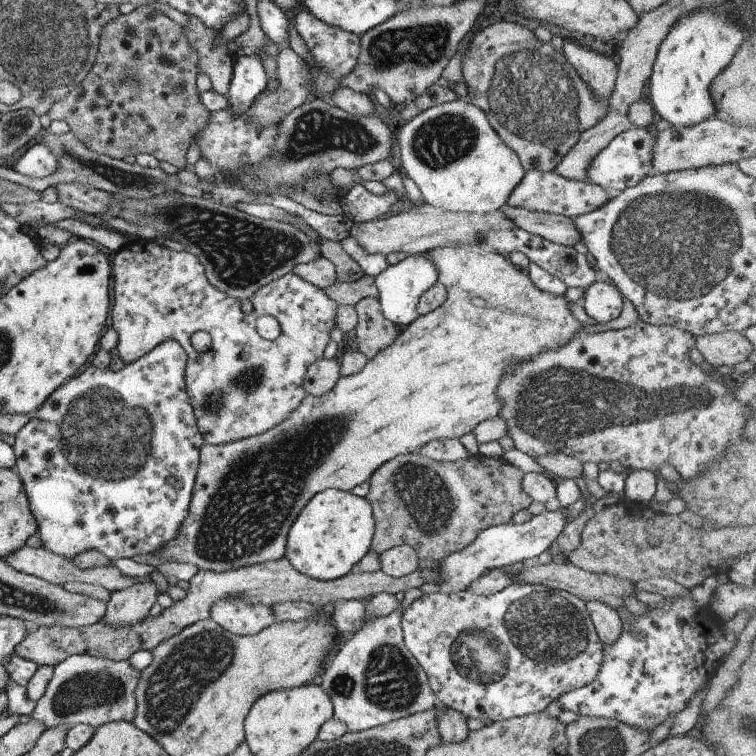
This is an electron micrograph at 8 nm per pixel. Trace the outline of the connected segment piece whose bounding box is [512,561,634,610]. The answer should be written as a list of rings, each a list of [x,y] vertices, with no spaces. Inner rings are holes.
[[[553,561],[550,564],[541,565],[540,563],[525,564],[520,570],[520,574],[514,576],[514,583],[528,583],[544,585],[554,590],[566,590],[574,596],[578,596],[584,601],[600,601],[616,610],[622,604],[622,596],[624,594],[634,594],[634,586],[628,580],[620,580],[620,578],[612,578],[612,576],[600,573],[591,573],[582,570],[580,567],[572,563],[558,564]]]

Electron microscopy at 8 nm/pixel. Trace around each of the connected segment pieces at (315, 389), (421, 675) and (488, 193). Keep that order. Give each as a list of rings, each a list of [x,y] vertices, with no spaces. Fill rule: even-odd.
[[[320,359],[310,365],[304,374],[304,392],[306,395],[322,396],[336,386],[336,382],[343,375],[340,372],[340,364],[335,359]]]
[[[396,611],[366,622],[341,644],[322,675],[320,685],[332,700],[333,718],[344,722],[348,733],[370,730],[438,705],[426,672],[404,644],[401,620]]]
[[[467,98],[434,105],[411,118],[400,129],[397,141],[402,168],[417,184],[424,203],[443,211],[492,214],[507,205],[512,190],[522,182],[526,172],[516,152],[508,148],[492,128],[486,113]]]

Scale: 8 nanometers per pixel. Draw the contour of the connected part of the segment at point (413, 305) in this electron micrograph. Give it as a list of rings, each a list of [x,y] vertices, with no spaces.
[[[423,254],[408,255],[397,264],[390,265],[384,272],[374,277],[378,292],[380,292],[379,302],[382,314],[386,320],[390,320],[394,326],[398,326],[400,331],[419,317],[417,306],[420,297],[429,288],[438,282],[438,270],[432,262],[432,258],[426,258]]]

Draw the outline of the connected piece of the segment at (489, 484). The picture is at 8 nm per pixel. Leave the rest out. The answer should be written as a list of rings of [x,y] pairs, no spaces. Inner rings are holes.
[[[418,453],[396,456],[385,462],[369,478],[370,490],[366,500],[372,506],[376,522],[371,552],[380,554],[398,545],[410,545],[422,560],[432,560],[438,564],[444,557],[460,552],[487,528],[512,523],[512,517],[528,508],[534,500],[524,492],[522,470],[504,458],[488,458],[482,455],[471,455],[454,462],[436,462]]]

